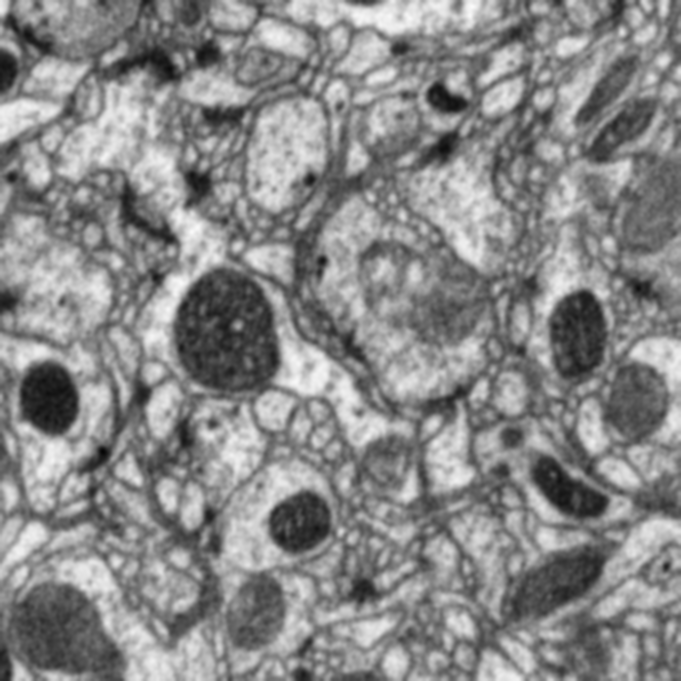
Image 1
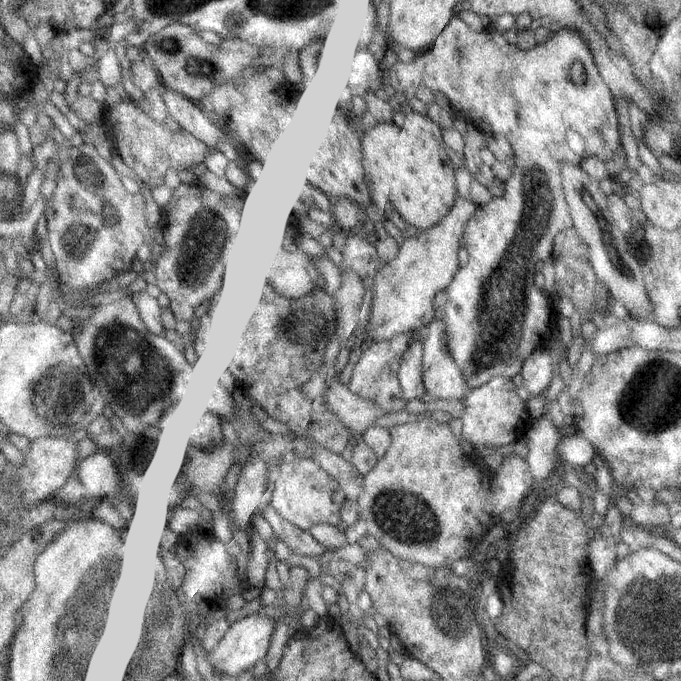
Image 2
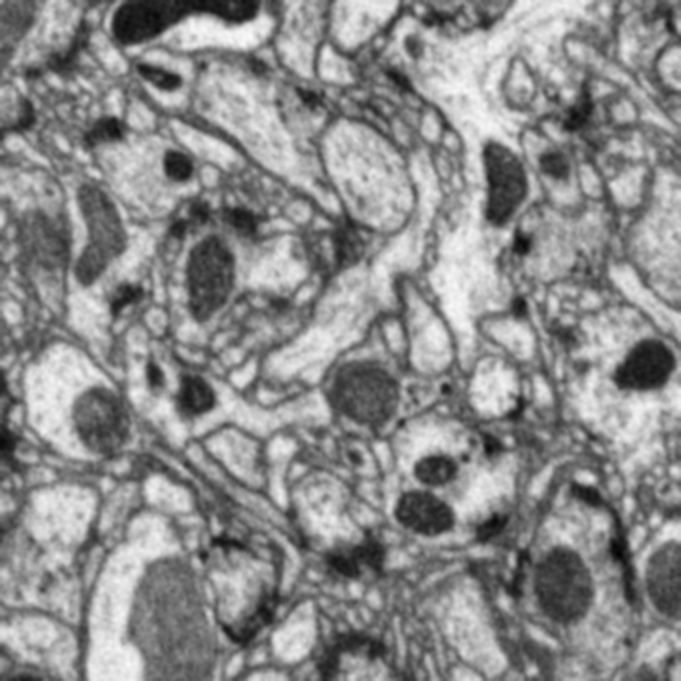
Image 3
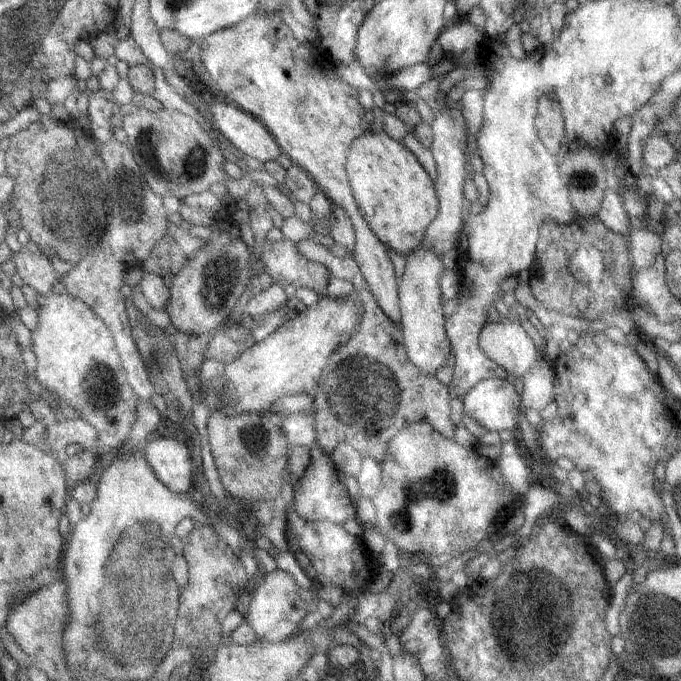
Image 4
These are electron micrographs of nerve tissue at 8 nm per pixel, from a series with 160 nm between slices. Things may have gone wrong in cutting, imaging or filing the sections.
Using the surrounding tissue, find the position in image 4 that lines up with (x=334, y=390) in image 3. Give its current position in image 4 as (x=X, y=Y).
(x=327, y=389)

